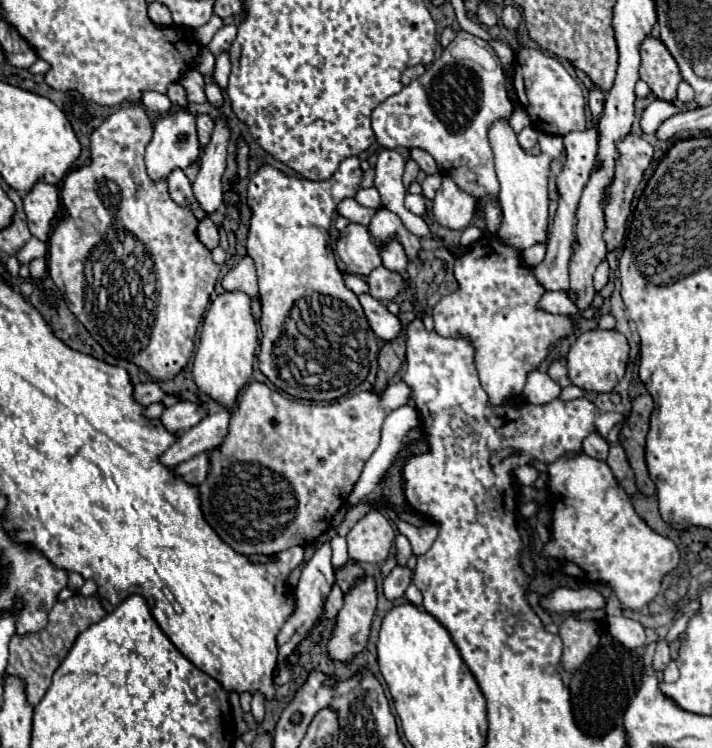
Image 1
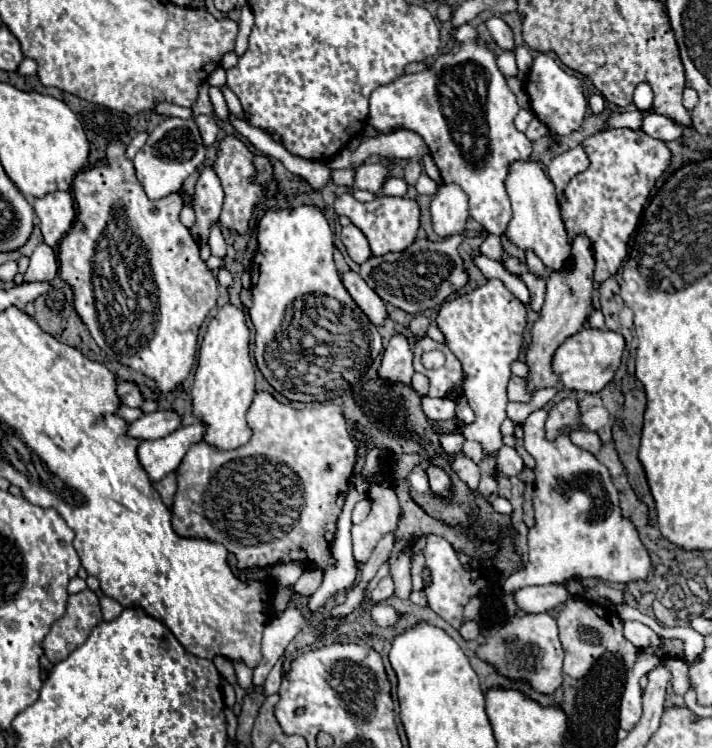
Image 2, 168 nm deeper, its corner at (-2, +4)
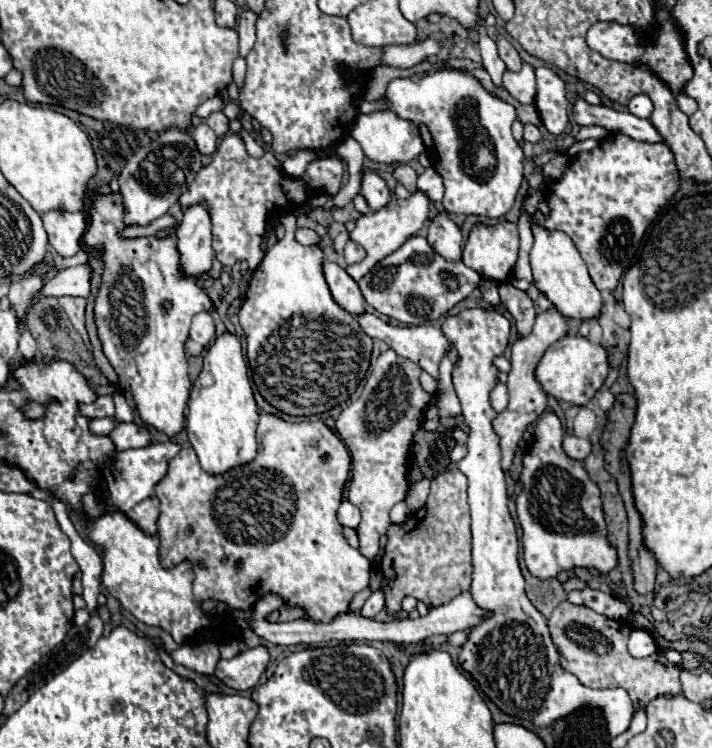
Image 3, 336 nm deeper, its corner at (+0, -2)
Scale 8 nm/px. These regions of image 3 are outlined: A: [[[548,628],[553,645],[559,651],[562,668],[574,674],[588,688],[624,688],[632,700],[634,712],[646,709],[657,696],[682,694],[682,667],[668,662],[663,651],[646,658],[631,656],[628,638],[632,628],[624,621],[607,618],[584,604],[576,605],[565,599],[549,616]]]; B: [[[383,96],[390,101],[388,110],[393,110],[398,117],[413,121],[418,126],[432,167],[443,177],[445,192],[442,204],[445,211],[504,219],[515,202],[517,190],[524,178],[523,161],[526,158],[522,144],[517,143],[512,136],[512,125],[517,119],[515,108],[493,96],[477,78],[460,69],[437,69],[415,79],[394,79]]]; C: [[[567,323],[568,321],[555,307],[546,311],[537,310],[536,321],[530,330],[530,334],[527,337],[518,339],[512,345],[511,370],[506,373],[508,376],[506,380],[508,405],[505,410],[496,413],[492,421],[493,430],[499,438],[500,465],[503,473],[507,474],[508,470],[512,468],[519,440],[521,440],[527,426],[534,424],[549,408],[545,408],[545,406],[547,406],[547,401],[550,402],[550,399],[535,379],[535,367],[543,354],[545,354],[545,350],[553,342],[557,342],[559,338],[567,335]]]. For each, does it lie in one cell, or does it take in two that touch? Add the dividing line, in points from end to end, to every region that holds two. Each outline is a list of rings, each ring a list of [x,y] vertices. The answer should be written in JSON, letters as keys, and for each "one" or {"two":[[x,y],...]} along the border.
{"A":"one","B":"one","C":"one"}

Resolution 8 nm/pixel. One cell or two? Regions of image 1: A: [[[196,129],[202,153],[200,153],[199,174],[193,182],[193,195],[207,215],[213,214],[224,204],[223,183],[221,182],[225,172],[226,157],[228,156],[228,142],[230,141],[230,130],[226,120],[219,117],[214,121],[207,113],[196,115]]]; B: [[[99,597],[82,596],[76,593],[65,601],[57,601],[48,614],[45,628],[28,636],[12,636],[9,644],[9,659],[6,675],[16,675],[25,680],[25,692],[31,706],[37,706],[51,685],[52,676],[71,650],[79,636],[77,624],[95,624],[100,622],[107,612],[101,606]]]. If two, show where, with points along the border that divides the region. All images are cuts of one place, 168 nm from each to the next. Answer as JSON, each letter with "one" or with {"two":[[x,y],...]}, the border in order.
{"A":{"two":[[214,121],[210,140],[202,149]]},"B":"one"}

